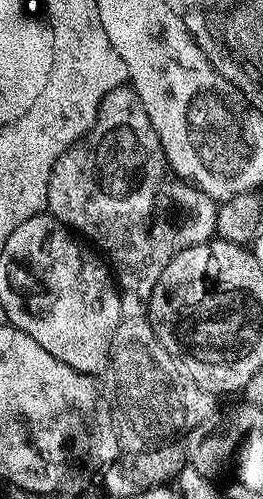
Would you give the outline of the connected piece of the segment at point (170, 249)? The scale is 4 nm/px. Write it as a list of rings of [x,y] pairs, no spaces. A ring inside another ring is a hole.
[[[129,85],[118,87],[117,90],[110,93],[108,97],[104,99],[98,110],[98,117],[94,122],[94,128],[86,135],[83,135],[77,143],[73,143],[73,145],[58,158],[50,174],[50,180],[48,181],[48,201],[46,202],[46,206],[49,214],[59,219],[63,225],[77,232],[83,240],[93,244],[104,256],[105,262],[108,264],[114,276],[115,284],[120,292],[120,305],[122,306],[123,319],[147,318],[150,309],[152,289],[156,289],[156,281],[160,281],[160,273],[164,273],[164,265],[168,265],[168,261],[172,261],[172,257],[176,257],[176,253],[180,253],[192,245],[207,243],[208,240],[215,238],[216,235],[214,226],[216,225],[218,208],[215,200],[209,199],[208,196],[198,187],[194,186],[193,183],[188,183],[186,180],[181,179],[181,177],[170,168],[170,162],[166,160],[166,154],[160,145],[160,137],[156,133],[156,129],[152,129],[152,121],[148,121],[148,113],[144,113],[144,105],[140,105],[137,93],[135,93],[133,87]]]

